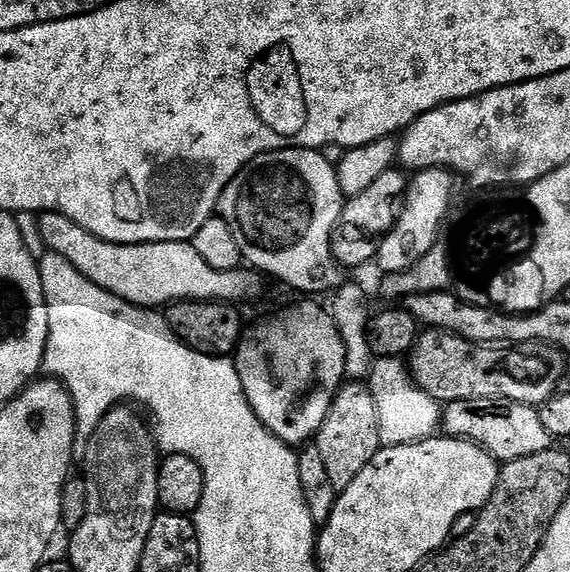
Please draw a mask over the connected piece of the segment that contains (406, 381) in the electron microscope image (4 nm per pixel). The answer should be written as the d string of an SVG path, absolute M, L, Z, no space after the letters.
M378 358L372 363L373 371L367 377L367 385L373 393L375 408L379 408L379 432L381 440L387 446L402 446L408 442L422 442L425 438L432 438L441 426L442 407L427 392L423 392L413 381L408 365L400 358Z

